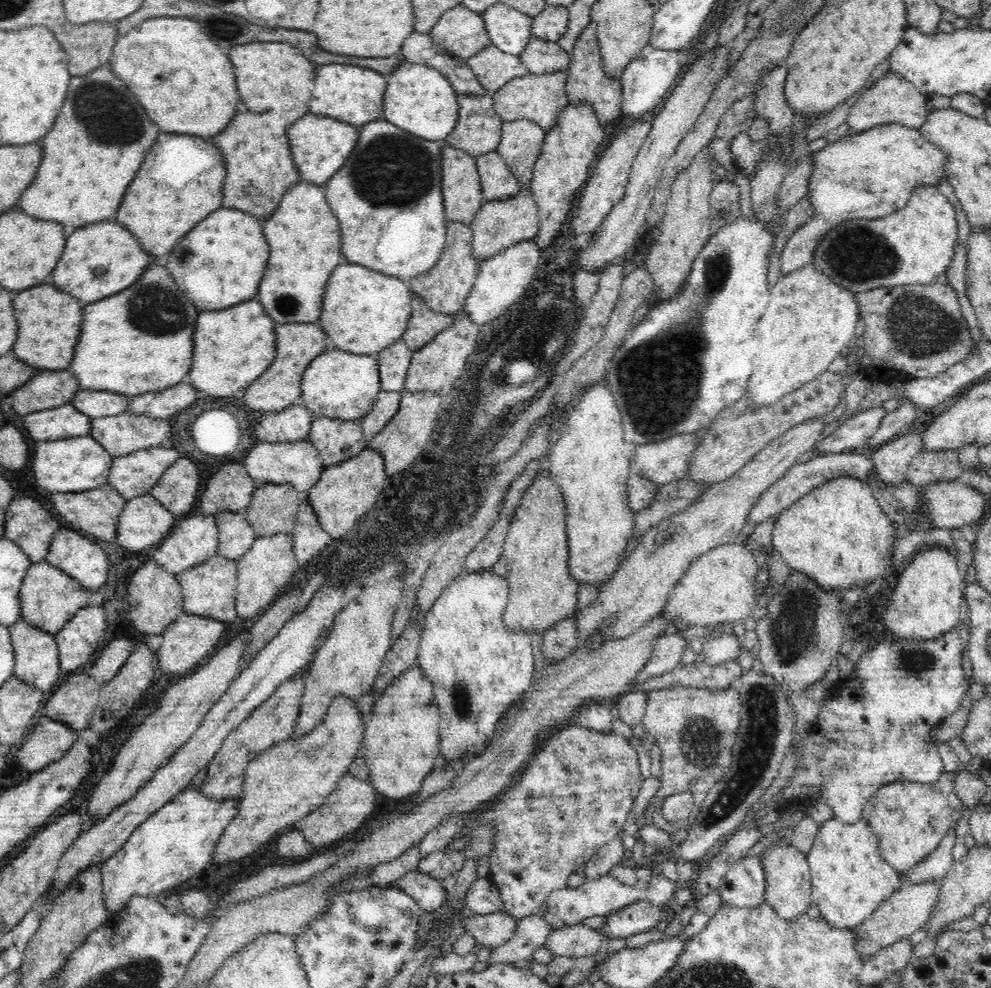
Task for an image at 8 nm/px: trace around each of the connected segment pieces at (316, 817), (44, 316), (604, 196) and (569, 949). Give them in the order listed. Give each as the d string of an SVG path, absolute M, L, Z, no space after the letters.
M352 774L344 775L338 782L335 790L330 793L324 804L320 808L316 808L314 812L306 814L304 818L300 818L294 828L299 830L306 841L310 842L314 847L331 848L332 844L344 840L348 834L358 831L358 828L364 826L364 822L370 818L370 814L374 812L374 802L376 802L377 790L369 783L354 777Z
M49 281L42 285L32 286L32 290L24 290L16 296L14 312L20 326L20 338L14 346L14 352L20 360L37 369L64 370L74 360L74 348L80 336L78 324L82 324L82 308L80 299L64 294Z
M645 120L637 121L632 126L629 125L620 131L618 136L610 142L607 150L596 158L598 162L591 170L586 184L583 185L578 208L570 214L570 225L572 225L570 232L577 240L583 240L588 234L594 233L615 208L614 204L618 204L624 198L624 190L626 190L628 178L630 178L632 164L642 149L650 128L652 128L652 123Z
M572 924L564 928L550 928L550 936L544 947L556 956L582 958L596 956L604 940L608 940L601 930L592 929L582 924Z

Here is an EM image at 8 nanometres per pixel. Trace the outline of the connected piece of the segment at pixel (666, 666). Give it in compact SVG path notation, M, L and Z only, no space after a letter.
M676 631L669 632L668 635L661 637L657 645L654 646L652 656L642 671L650 674L650 676L666 674L676 664L682 662L682 654L684 654L688 644L690 644L689 640L678 635Z

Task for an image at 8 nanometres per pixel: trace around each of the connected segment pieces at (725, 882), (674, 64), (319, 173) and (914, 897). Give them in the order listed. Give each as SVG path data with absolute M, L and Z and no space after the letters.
M759 856L744 857L729 866L717 887L723 904L754 908L765 901L766 877Z
M648 44L640 51L640 54L637 54L636 58L632 58L628 62L620 80L623 93L621 108L625 116L637 118L643 115L647 116L651 109L656 109L658 104L664 100L666 92L672 91L684 68L678 57L678 51L660 50Z
M306 114L288 128L292 158L302 180L323 187L344 166L346 158L354 152L360 139L359 127L335 118Z
M932 878L932 880L922 880L918 883L904 884L900 890L892 892L890 898L886 898L872 916L866 918L862 925L856 928L855 936L857 941L855 949L861 958L870 958L874 952L896 944L902 938L910 938L920 926L925 926L925 922L930 918L934 905L938 900L941 881Z

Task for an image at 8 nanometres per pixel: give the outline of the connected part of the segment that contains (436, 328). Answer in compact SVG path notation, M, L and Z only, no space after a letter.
M412 294L410 298L410 305L412 305L412 314L410 314L402 339L412 352L421 350L429 344L428 342L434 340L436 334L454 326L452 315L430 310L428 305L415 294Z

